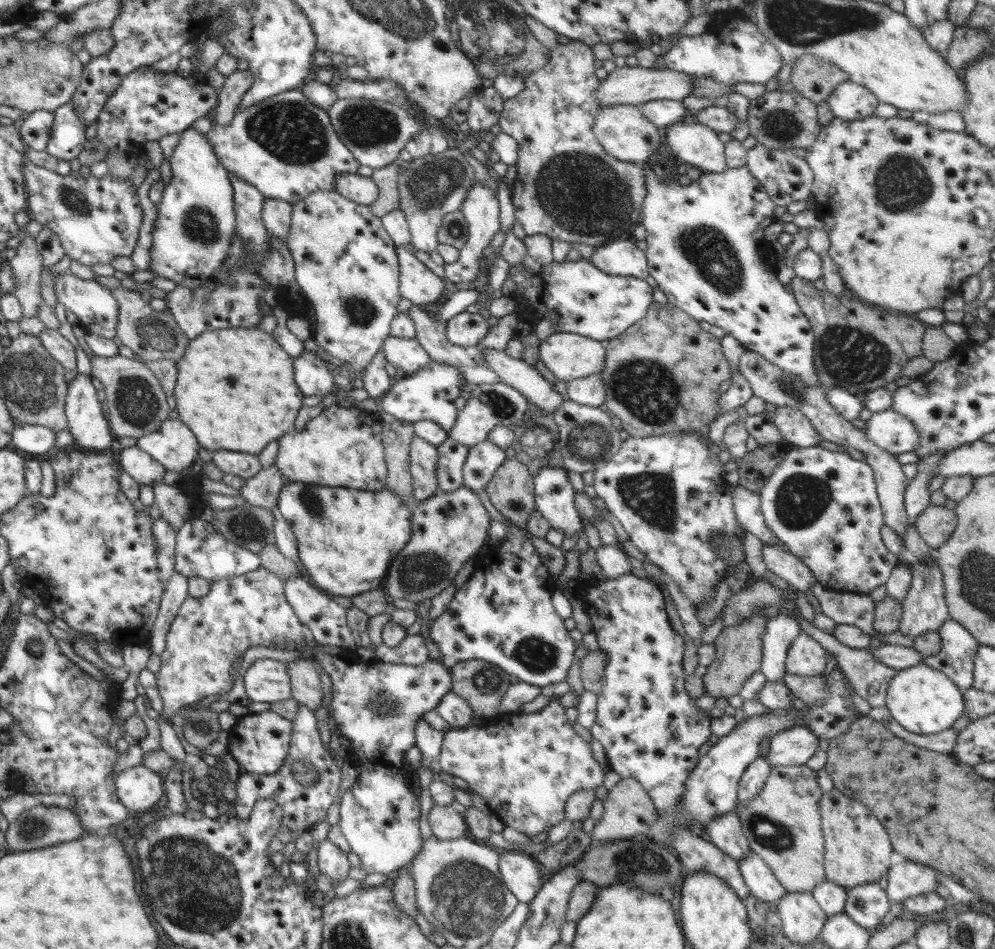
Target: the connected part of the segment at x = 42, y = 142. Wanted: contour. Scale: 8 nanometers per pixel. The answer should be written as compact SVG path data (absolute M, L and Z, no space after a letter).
M46 110L25 115L19 122L18 132L21 140L35 151L44 151L47 148L53 121L54 114Z

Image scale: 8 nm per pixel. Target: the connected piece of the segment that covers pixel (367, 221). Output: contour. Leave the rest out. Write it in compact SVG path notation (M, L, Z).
M317 190L313 193L308 193L306 198L299 200L293 204L293 211L291 212L290 232L286 242L288 251L291 252L293 261L295 262L295 277L302 292L308 298L312 308L315 309L316 320L312 322L312 329L314 332L312 342L315 348L322 348L328 354L335 356L341 360L344 366L350 369L355 376L362 375L366 366L376 356L376 353L381 350L382 343L386 337L391 334L391 322L396 313L398 312L398 302L401 299L401 292L399 289L399 262L397 259L396 248L394 248L393 241L386 233L385 228L382 226L381 218L374 216L374 213L369 209L369 206L358 204L348 200L344 195L338 191Z

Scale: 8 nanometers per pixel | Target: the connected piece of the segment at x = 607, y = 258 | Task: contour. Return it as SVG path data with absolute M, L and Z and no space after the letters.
M629 236L594 249L594 254L588 260L606 274L641 279L649 275L645 252L639 250Z

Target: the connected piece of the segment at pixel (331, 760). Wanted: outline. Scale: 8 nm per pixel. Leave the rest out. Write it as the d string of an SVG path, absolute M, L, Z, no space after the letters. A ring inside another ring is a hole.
M299 704L296 718L292 722L291 740L283 765L274 774L239 773L236 782L236 799L231 804L232 813L241 819L251 815L253 806L259 798L270 799L283 810L281 828L269 844L268 854L276 854L308 831L313 824L327 820L326 812L334 804L340 788L340 759L334 758L324 747L318 733L315 714Z

